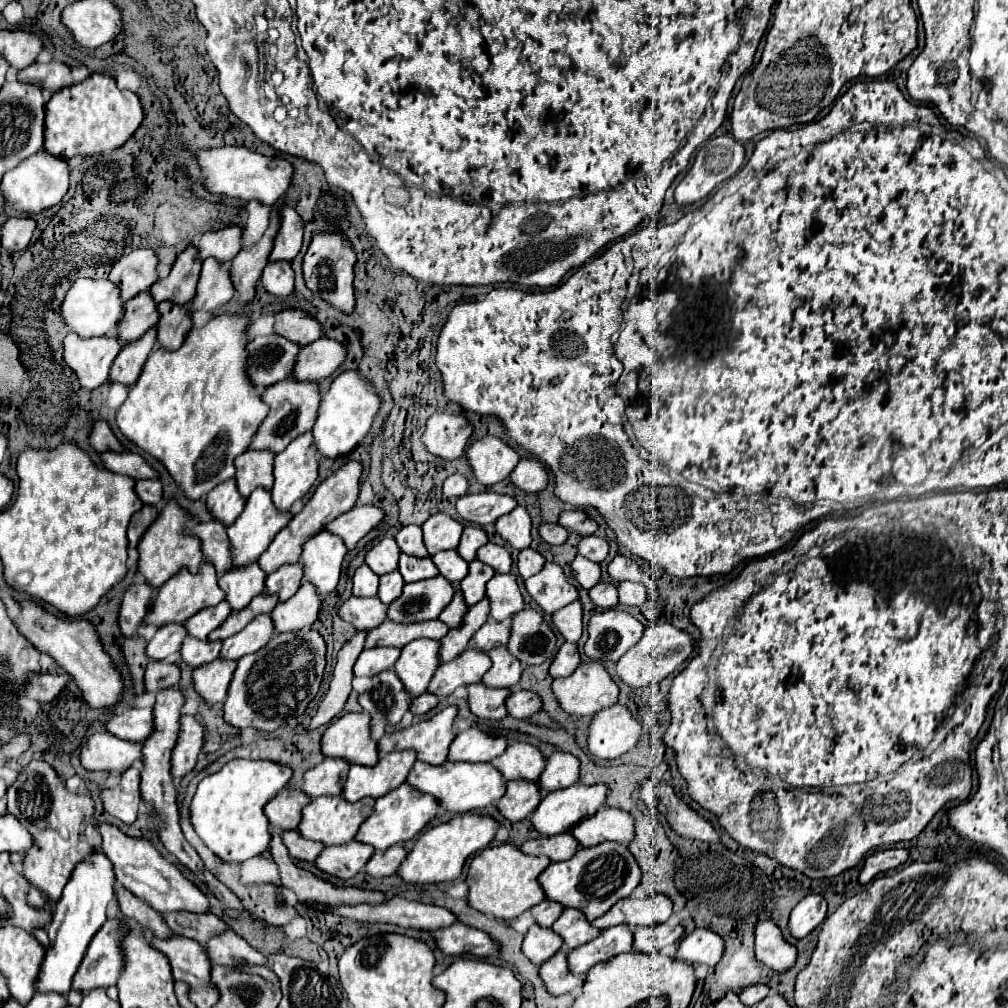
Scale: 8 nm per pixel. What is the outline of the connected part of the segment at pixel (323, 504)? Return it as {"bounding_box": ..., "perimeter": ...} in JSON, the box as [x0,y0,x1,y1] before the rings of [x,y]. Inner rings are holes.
{"bounding_box":[258,460,362,574],"perimeter":[[[350,460],[348,464],[340,466],[330,478],[326,478],[316,492],[312,494],[312,498],[306,502],[306,506],[290,520],[288,526],[284,526],[278,536],[272,540],[272,544],[268,546],[266,552],[262,552],[262,556],[258,558],[258,564],[262,566],[262,570],[266,574],[272,574],[274,570],[278,570],[282,564],[292,564],[300,560],[302,554],[302,546],[306,540],[310,540],[314,534],[322,532],[326,528],[326,524],[330,524],[334,518],[338,518],[340,514],[348,512],[354,508],[358,492],[360,492],[360,478],[362,478],[362,464],[356,460]]]}

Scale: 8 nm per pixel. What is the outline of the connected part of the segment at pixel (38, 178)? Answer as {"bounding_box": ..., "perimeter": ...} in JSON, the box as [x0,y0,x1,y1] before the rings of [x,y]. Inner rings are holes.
{"bounding_box":[2,150,70,214],"perimeter":[[[40,150],[38,154],[22,160],[14,170],[8,170],[4,174],[2,192],[6,202],[16,204],[16,210],[32,214],[50,208],[62,200],[62,196],[68,190],[68,176],[70,176],[70,166],[64,158],[54,158],[46,154],[46,150]]]}

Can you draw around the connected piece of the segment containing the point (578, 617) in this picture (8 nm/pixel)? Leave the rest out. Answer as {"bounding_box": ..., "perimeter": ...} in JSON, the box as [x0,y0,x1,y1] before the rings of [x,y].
{"bounding_box":[552,602,584,642],"perimeter":[[[572,602],[564,608],[560,608],[558,612],[554,612],[552,618],[554,618],[554,626],[564,634],[564,638],[568,642],[578,642],[578,638],[582,636],[582,630],[584,630],[580,602]]]}

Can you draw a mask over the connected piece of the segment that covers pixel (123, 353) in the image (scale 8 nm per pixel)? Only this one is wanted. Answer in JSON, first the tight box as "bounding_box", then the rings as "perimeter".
{"bounding_box":[110,326,156,386],"perimeter":[[[152,326],[142,338],[138,338],[138,342],[130,342],[130,346],[124,346],[120,350],[120,354],[112,364],[110,380],[132,386],[138,380],[138,374],[142,372],[142,366],[154,346],[156,346],[156,338],[154,338],[154,326]]]}

